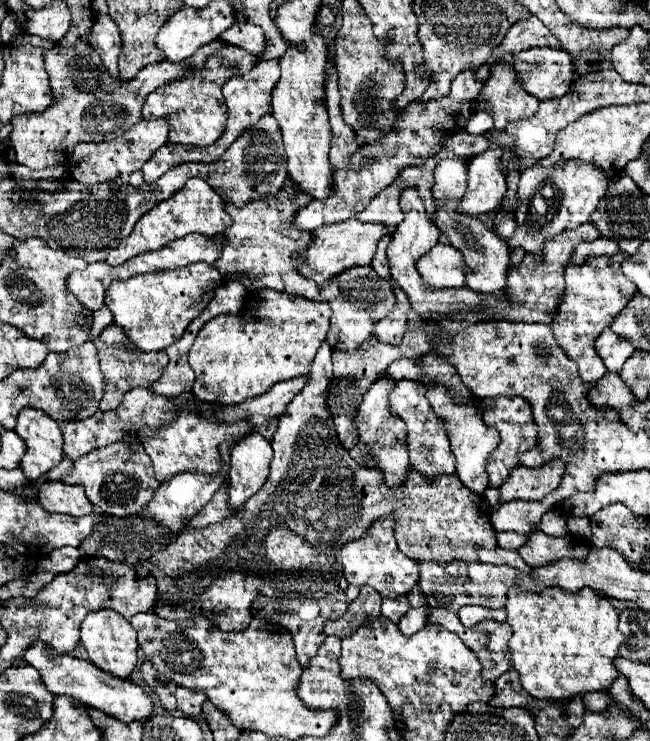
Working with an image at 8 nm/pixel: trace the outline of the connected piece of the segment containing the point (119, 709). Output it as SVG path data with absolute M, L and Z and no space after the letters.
M34 644L34 648L28 648L24 660L40 672L46 688L58 696L60 694L72 696L126 724L134 722L134 720L142 722L152 716L154 700L152 700L150 692L132 684L130 680L118 680L118 678L110 676L108 672L94 668L94 664L90 664L88 660L78 660L74 656L54 656L54 652L50 652L50 648L46 648L46 644Z

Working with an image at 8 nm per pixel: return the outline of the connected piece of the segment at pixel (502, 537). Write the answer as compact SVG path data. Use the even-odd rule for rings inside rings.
M502 532L498 534L498 544L500 548L506 548L506 550L518 550L526 544L526 536L518 532Z

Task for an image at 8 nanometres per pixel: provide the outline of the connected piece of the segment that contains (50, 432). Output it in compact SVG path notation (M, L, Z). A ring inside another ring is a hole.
M24 408L18 414L16 434L26 442L26 454L20 468L30 482L40 480L48 470L62 462L60 426L36 408Z

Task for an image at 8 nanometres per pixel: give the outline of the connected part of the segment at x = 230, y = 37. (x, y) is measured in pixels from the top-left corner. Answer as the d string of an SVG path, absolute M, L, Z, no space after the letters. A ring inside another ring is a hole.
M250 22L234 24L234 28L228 28L226 34L222 34L222 40L226 40L228 44L234 44L234 46L240 46L248 52L254 52L254 54L264 52L264 48L268 44L264 30Z

